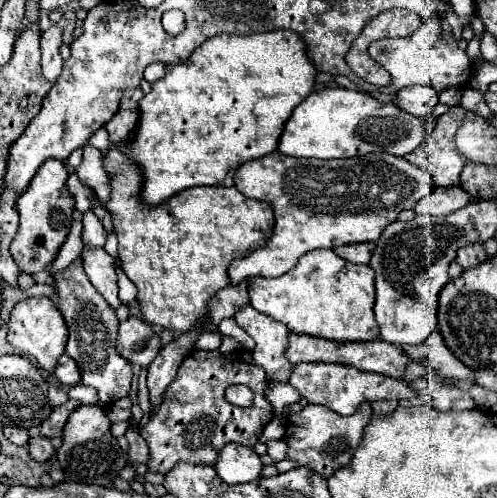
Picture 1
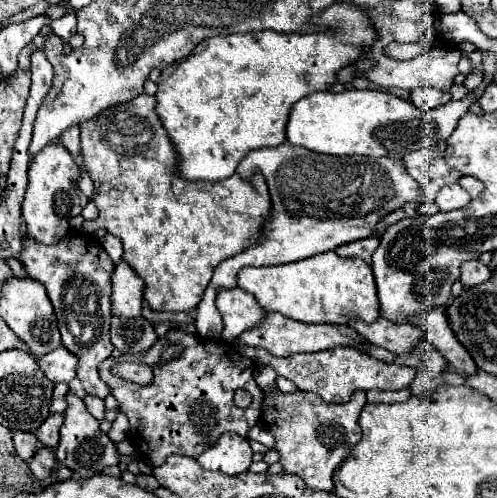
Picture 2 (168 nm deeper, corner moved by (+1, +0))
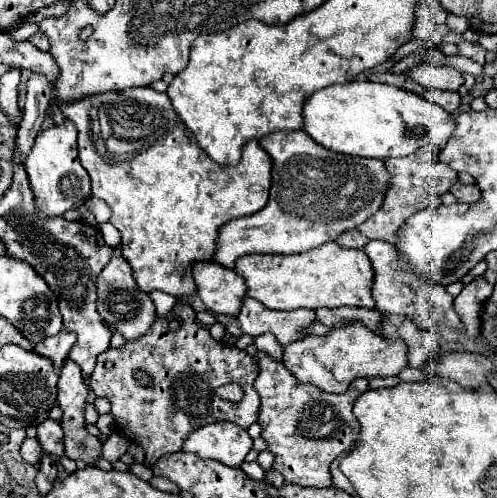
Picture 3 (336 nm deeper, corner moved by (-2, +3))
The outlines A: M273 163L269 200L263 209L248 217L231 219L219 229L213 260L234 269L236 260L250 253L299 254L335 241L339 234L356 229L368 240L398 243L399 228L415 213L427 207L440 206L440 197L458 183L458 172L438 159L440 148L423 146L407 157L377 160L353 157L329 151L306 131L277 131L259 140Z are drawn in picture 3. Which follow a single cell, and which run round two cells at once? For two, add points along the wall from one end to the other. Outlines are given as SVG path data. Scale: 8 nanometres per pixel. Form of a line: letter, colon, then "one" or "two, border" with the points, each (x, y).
A: two, border (384, 160), (384, 168), (388, 174), (388, 179), (382, 201), (378, 208), (356, 227)

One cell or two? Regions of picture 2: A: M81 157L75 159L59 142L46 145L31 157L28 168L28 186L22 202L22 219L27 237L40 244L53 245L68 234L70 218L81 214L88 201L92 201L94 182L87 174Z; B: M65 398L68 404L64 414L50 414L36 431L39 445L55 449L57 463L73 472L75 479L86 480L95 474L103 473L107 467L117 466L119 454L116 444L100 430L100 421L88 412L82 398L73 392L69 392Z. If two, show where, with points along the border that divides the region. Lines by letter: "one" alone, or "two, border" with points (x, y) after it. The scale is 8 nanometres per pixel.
A: two, border (76, 159), (75, 163), (80, 173), (75, 183), (89, 200)
B: two, border (63, 414), (58, 433), (59, 440), (55, 449)

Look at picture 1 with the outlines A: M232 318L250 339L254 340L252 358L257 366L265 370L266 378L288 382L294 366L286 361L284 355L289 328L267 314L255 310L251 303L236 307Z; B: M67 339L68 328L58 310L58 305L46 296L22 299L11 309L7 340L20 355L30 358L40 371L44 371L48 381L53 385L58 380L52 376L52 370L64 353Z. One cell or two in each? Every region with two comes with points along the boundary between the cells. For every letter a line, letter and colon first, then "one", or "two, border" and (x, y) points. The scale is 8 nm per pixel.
A: one
B: one

